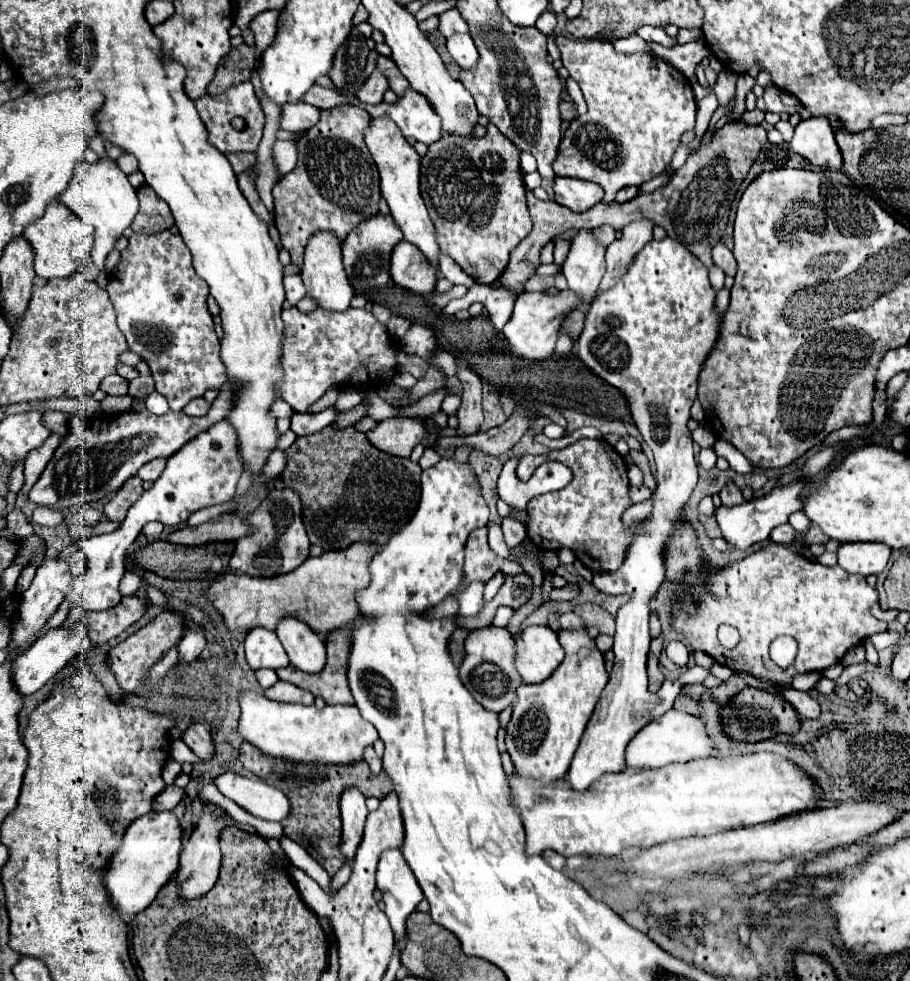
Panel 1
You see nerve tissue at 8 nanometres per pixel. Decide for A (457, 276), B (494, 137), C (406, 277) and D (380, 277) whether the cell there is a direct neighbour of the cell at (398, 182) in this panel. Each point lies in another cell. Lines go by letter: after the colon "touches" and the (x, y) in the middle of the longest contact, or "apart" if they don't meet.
A: touches (438, 263)
B: touches (426, 206)
C: touches (422, 254)
D: touches (397, 226)

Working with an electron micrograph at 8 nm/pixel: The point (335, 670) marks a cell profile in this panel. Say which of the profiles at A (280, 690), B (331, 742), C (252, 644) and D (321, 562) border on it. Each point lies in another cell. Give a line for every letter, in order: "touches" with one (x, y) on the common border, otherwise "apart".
A: touches (297, 686)
B: touches (340, 703)
C: touches (282, 667)
D: touches (336, 628)

